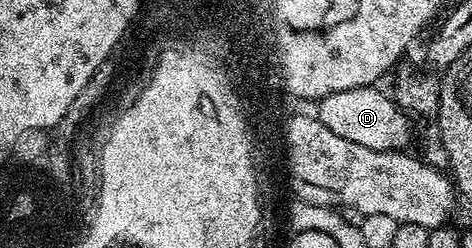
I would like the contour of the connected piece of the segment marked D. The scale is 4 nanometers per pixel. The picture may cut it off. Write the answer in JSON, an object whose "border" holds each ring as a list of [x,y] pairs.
{"border":[[[377,86],[344,89],[344,93],[332,93],[317,104],[316,117],[336,137],[344,137],[344,141],[356,141],[356,145],[364,145],[364,149],[377,151],[405,152],[410,143],[410,126],[412,120],[398,108],[389,94],[377,91]]]}

